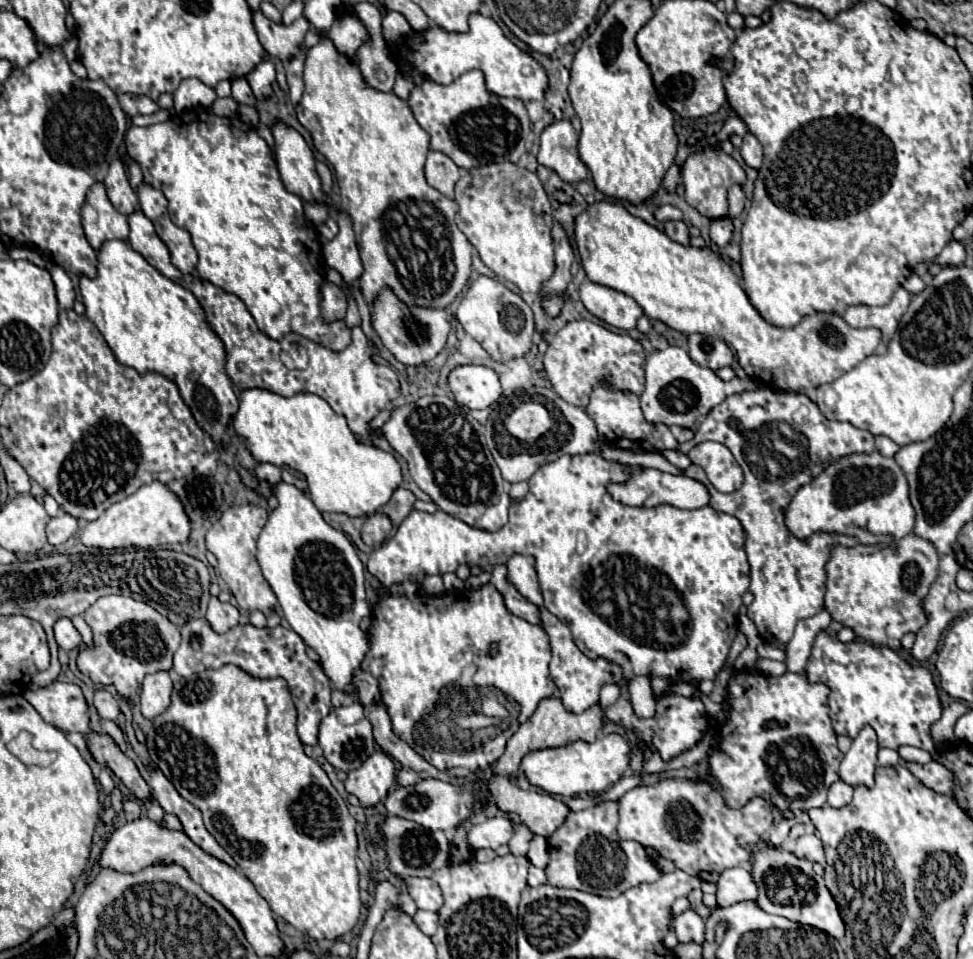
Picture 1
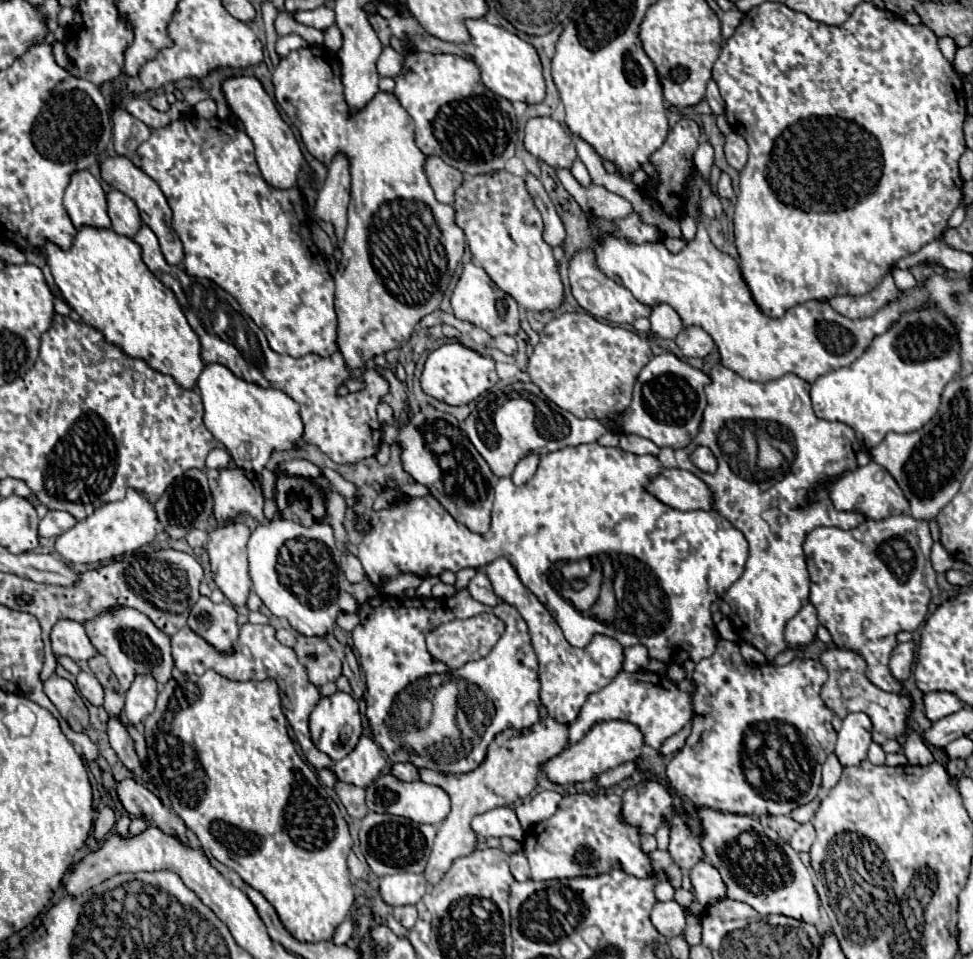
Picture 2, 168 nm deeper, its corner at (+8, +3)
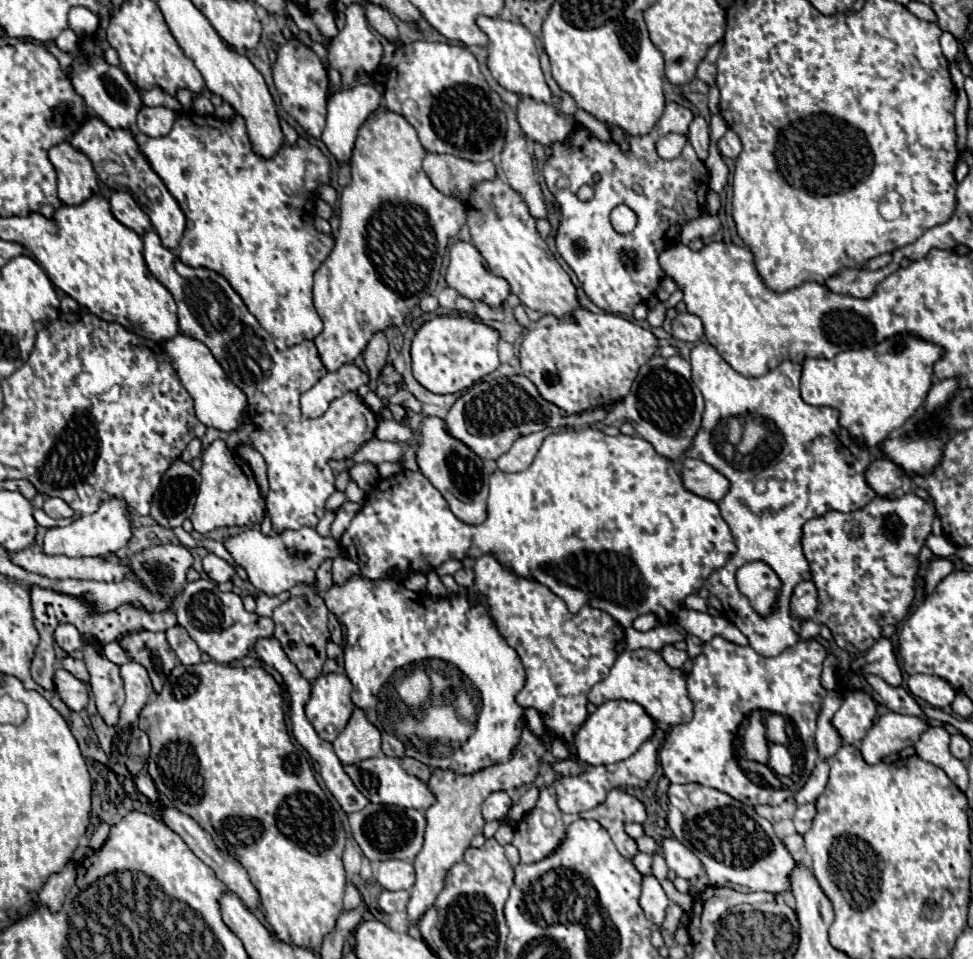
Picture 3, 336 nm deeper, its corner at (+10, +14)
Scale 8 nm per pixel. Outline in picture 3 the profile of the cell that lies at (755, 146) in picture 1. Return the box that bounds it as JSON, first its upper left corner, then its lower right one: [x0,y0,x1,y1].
[718,130,742,158]

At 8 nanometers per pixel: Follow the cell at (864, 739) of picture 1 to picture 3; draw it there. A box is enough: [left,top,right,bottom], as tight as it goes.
[832,690,876,744]

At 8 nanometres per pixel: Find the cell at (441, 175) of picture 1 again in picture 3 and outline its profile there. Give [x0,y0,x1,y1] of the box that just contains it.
[422,152,498,202]

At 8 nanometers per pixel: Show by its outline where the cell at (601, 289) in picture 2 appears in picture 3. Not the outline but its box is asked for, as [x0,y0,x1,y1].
[542,102,710,316]

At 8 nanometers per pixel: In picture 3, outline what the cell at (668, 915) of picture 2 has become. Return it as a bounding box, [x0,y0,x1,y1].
[640,876,670,924]

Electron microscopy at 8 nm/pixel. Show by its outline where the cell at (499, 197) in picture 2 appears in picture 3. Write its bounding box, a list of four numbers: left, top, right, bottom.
[464,178,580,322]

